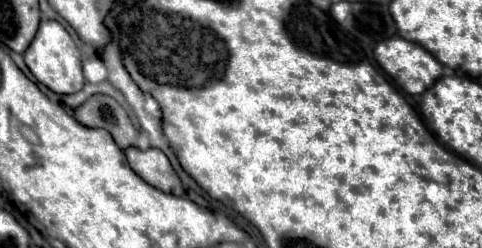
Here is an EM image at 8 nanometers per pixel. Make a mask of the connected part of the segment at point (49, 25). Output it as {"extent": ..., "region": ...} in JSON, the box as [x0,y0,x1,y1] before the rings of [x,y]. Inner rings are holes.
{"extent":[24,20,84,94],"region":[[[42,20],[40,30],[34,36],[32,44],[24,52],[26,66],[34,74],[38,82],[48,86],[56,94],[74,94],[82,90],[84,76],[82,76],[82,62],[80,62],[80,50],[76,48],[72,36],[66,32],[66,28],[56,20]]]}

